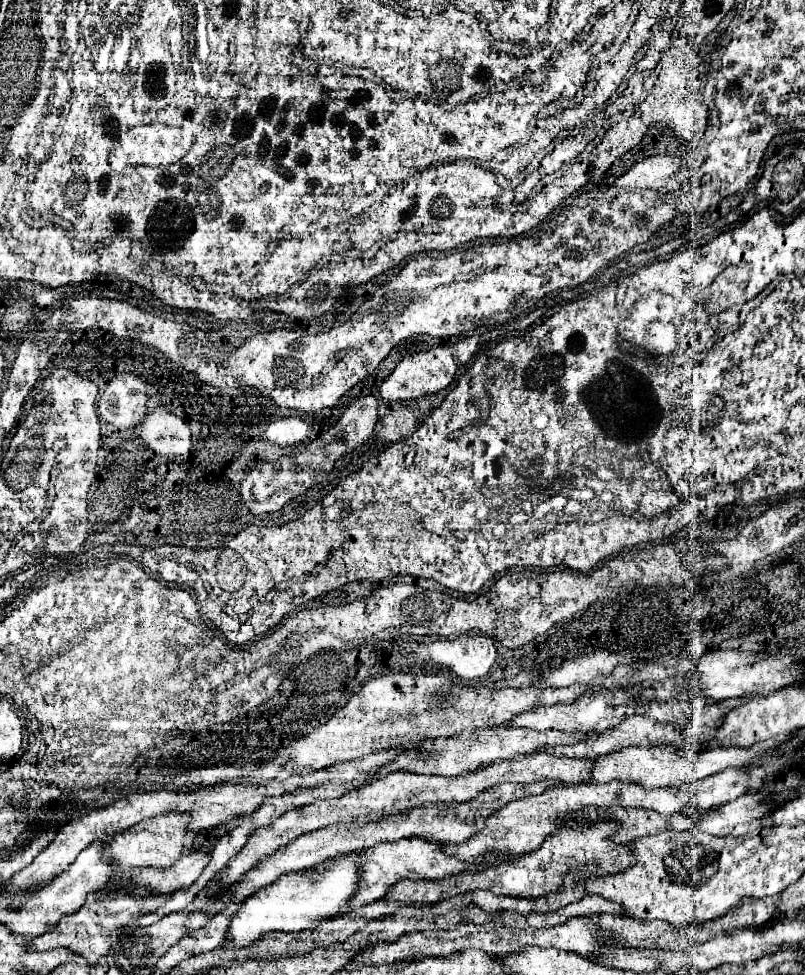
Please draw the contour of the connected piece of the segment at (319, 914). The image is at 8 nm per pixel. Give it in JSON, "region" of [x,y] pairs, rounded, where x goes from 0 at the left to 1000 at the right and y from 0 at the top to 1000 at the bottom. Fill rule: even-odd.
{"region":[[[442,874],[437,876],[420,876],[412,880],[415,890],[410,890],[402,898],[393,905],[388,901],[378,901],[378,894],[358,894],[350,896],[335,909],[313,917],[298,935],[291,939],[283,956],[281,970],[308,970],[320,962],[328,962],[335,956],[373,956],[373,954],[390,954],[395,948],[412,939],[427,939],[432,921],[442,915],[445,894],[447,894],[447,880]]]}

